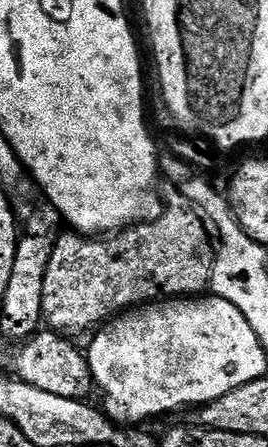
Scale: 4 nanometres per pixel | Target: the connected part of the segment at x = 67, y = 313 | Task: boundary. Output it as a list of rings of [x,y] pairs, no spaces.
[[[178,188],[165,191],[163,202],[167,207],[160,218],[155,218],[152,222],[140,221],[118,236],[106,240],[80,236],[75,232],[60,233],[49,260],[49,268],[45,272],[45,290],[41,296],[43,320],[52,331],[63,336],[75,336],[71,334],[83,334],[91,329],[94,331],[136,306],[168,298],[199,296],[210,287],[215,252],[208,223]]]

